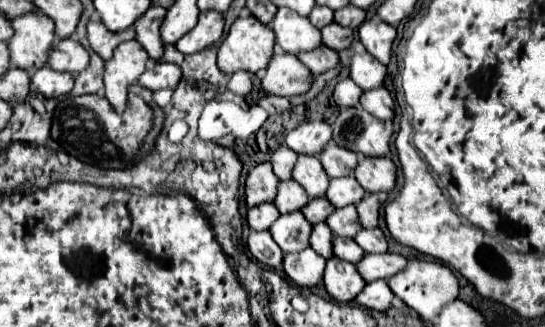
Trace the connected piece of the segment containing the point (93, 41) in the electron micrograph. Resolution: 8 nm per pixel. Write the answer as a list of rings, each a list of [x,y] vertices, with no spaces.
[[[90,20],[88,26],[88,42],[92,46],[92,50],[102,58],[102,60],[108,60],[114,52],[114,48],[120,44],[120,42],[126,42],[126,40],[132,40],[136,36],[134,28],[128,28],[128,30],[122,30],[122,32],[108,32],[104,28],[102,22],[94,22]]]

